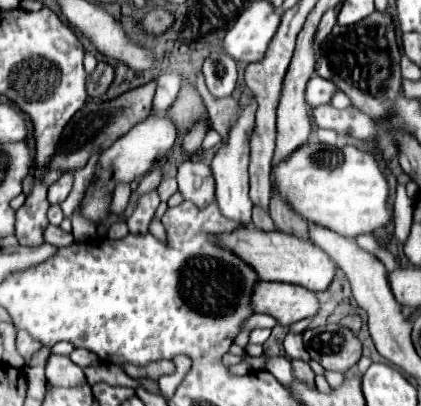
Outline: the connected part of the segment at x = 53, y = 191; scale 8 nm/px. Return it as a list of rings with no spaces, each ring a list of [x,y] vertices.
[[[64,172],[60,176],[60,180],[54,182],[48,188],[48,202],[50,204],[62,204],[68,198],[68,194],[72,192],[72,184],[74,184],[74,174],[72,172]]]

